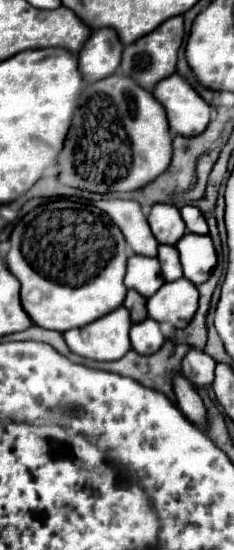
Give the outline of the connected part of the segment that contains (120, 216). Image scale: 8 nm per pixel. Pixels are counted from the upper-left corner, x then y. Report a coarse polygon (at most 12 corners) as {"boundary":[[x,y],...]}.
{"boundary":[[98,200],[128,246],[156,256],[158,242],[134,200]]}

